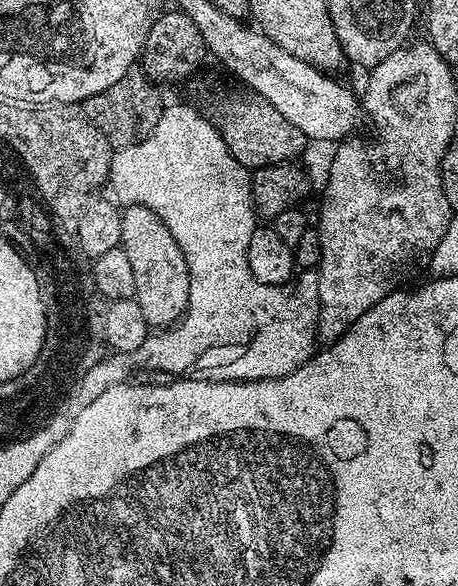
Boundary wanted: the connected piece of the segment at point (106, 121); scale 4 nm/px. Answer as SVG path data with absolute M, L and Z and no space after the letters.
M132 70L109 86L101 94L93 94L84 100L81 107L89 123L111 143L112 149L118 150L143 140L157 126L165 107L165 100L159 97L160 89L147 79L142 70Z

